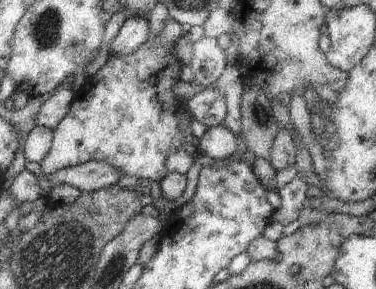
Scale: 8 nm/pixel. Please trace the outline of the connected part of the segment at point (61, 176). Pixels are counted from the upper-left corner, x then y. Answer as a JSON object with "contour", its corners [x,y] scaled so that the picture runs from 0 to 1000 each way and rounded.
{"contour":[[[245,557],[205,578],[168,585],[146,602],[117,606],[133,626],[133,644],[178,637],[202,647],[213,664],[263,661],[290,644],[311,640],[324,623],[322,588],[311,588],[301,567],[277,557]]]}

